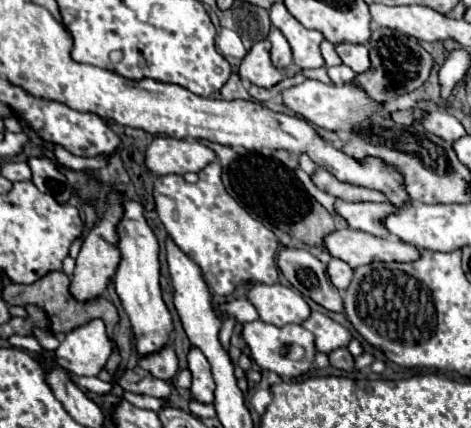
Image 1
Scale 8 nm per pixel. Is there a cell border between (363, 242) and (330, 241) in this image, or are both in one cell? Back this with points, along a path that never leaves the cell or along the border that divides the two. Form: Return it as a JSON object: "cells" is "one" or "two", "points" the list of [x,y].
{"cells":"one","points":[[347,245]]}

